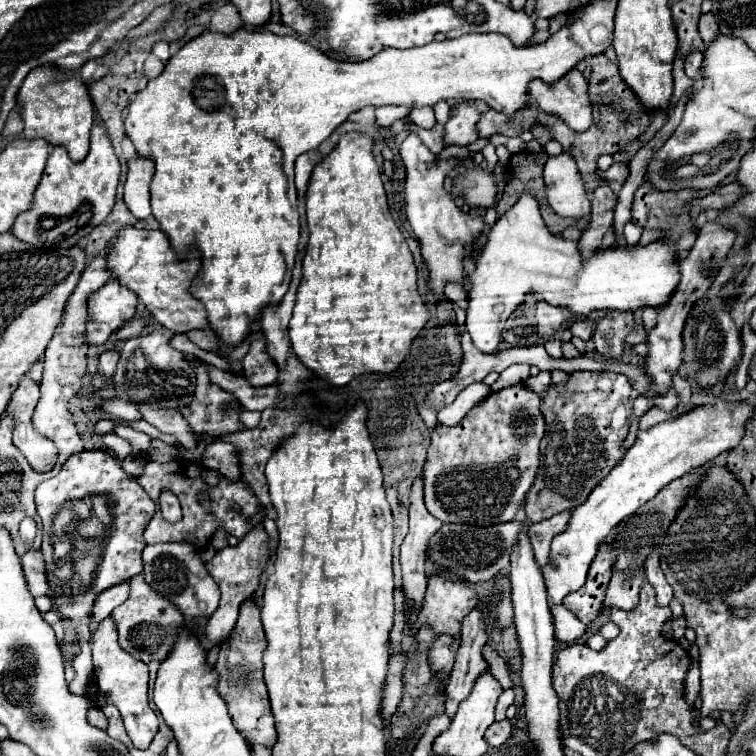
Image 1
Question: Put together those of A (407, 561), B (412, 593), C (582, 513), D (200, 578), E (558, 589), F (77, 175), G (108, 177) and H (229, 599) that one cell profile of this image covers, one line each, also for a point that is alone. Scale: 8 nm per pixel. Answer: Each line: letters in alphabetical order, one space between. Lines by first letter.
A B
C E
D
F G
H

